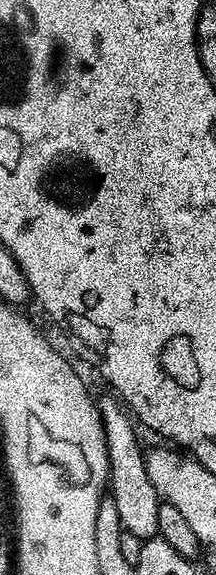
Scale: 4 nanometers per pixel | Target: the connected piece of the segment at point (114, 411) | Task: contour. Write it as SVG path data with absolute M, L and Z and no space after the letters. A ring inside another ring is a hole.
M116 398L100 400L99 410L101 424L105 426L105 448L109 454L107 491L119 512L121 530L143 541L152 539L159 529L159 505L162 500L157 497L155 485L151 485L151 477L147 473L147 459L143 454L143 447L141 451L140 441L137 440L138 428L130 412Z

